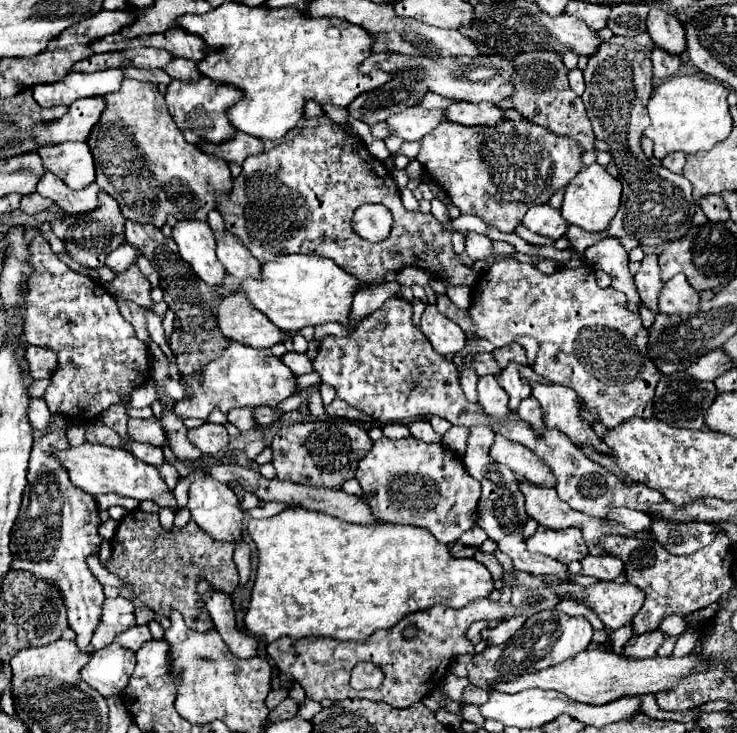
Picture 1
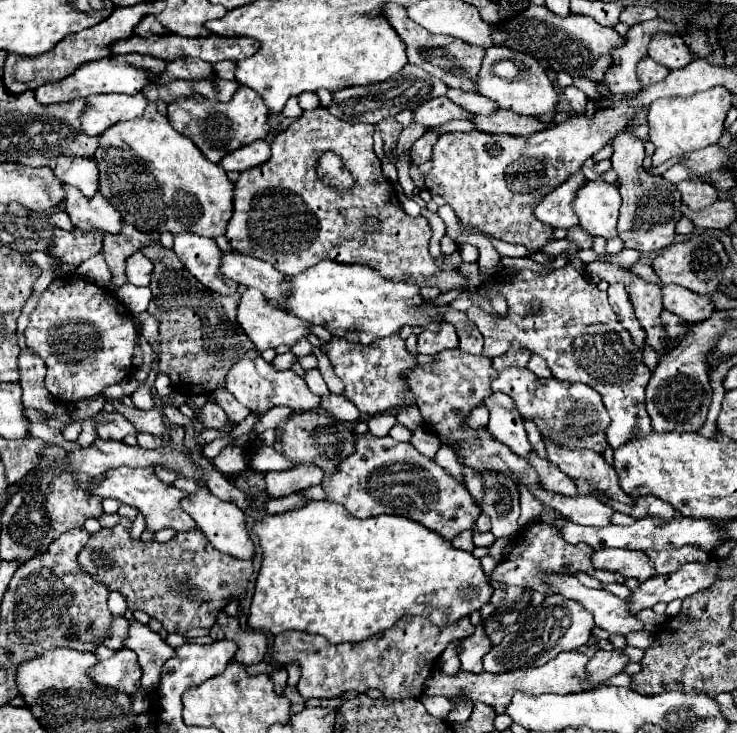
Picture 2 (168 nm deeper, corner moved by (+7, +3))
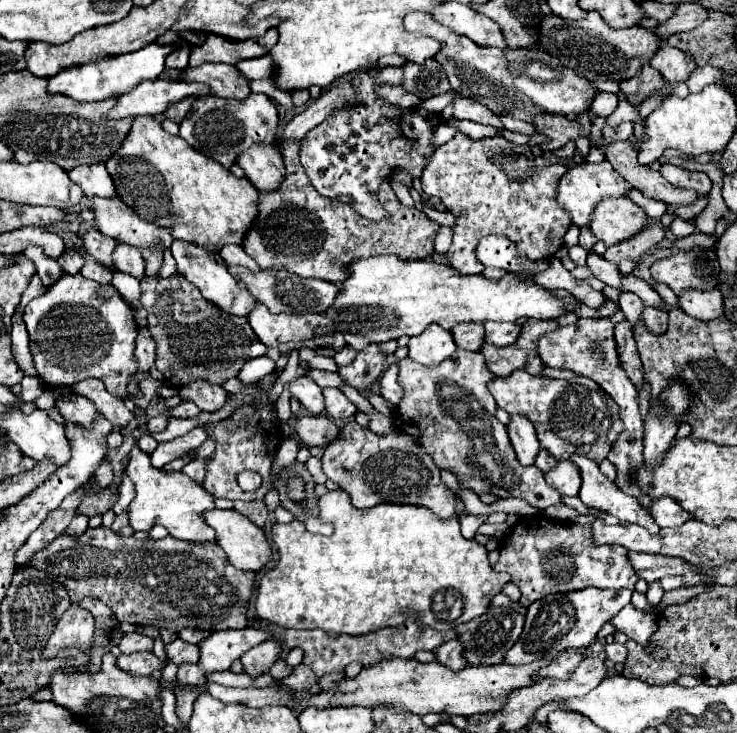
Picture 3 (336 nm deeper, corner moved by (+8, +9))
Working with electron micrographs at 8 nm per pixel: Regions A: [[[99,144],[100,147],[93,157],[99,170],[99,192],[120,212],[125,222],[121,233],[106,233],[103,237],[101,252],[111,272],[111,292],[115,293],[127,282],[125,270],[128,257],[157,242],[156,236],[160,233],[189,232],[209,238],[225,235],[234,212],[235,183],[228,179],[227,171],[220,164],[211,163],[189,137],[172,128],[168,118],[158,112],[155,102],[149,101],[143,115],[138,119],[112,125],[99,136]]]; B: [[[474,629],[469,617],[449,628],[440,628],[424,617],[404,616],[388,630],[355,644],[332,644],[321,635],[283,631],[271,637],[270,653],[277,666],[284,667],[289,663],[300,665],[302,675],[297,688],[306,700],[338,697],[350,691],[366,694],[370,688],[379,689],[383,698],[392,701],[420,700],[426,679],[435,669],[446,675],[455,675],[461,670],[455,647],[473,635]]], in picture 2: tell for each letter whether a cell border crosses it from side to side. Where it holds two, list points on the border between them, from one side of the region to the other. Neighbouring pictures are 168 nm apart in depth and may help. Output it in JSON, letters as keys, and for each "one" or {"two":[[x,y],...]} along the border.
{"A":{"two":[[125,224],[132,224],[139,230],[156,235]]},"B":{"two":[[459,641],[452,641],[443,650],[437,658],[437,668]]}}

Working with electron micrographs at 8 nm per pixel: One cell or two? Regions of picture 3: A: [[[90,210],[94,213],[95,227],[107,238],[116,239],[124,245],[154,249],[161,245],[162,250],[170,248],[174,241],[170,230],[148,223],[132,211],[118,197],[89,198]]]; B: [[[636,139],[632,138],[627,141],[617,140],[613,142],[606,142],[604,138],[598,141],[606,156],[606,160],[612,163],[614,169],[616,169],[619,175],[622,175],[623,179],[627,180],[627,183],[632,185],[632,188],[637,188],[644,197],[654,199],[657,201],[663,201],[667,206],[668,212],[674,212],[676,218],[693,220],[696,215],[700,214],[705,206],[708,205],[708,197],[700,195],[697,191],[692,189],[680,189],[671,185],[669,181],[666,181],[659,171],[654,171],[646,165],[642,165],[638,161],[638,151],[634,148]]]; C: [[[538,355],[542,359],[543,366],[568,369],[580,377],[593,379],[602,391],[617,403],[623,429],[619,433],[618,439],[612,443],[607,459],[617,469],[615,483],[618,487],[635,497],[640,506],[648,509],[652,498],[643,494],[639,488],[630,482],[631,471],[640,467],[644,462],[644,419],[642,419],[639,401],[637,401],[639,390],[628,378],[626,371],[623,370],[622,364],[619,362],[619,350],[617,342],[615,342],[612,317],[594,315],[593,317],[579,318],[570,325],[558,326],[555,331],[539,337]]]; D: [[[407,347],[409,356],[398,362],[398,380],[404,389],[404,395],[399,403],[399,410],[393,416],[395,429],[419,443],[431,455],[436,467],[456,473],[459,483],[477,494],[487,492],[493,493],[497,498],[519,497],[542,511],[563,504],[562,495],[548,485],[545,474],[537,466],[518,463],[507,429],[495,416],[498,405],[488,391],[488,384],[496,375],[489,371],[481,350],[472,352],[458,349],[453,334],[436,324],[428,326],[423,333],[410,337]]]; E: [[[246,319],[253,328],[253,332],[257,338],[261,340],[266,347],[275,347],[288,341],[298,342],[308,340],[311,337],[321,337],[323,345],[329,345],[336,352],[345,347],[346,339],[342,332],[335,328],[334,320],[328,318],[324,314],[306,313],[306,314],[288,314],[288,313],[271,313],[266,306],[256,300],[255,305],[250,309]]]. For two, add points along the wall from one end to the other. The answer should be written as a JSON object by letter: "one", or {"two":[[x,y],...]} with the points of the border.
{"A":"one","B":{"two":[[700,195],[692,203],[677,207],[667,206]]},"C":"one","D":{"two":[[457,349],[437,364],[423,364],[408,357]]},"E":"one"}

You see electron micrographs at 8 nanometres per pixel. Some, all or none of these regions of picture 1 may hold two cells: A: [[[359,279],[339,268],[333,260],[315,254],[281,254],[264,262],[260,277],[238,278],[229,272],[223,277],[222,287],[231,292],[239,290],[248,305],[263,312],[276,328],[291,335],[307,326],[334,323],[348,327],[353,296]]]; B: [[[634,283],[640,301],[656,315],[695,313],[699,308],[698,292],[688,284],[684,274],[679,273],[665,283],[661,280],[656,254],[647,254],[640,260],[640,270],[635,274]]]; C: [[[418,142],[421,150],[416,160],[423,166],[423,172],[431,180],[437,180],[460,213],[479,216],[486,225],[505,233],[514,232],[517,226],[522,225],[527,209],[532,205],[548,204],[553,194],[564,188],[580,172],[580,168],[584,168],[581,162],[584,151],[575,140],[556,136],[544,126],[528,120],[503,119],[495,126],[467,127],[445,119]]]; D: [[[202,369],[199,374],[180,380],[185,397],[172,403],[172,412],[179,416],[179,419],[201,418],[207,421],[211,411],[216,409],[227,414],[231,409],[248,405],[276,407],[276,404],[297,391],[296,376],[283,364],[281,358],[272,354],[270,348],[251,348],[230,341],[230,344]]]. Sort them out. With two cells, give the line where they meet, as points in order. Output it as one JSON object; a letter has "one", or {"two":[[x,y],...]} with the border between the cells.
{"A":"one","B":{"two":[[664,283],[659,289],[655,301],[658,312]]},"C":"one","D":"one"}

